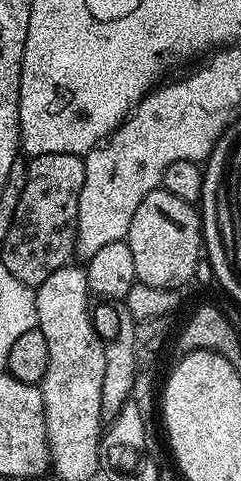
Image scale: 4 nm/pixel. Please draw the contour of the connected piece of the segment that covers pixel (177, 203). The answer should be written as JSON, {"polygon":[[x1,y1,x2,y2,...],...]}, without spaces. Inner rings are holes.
{"polygon":[[162,188,149,192,137,212,125,239,129,252,133,252,133,268,138,281,153,288,183,288,194,276,197,260,204,253,203,232,200,225,200,211,181,196]]}

